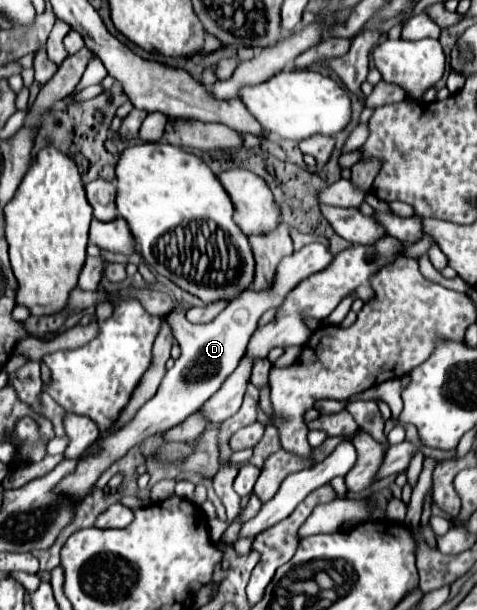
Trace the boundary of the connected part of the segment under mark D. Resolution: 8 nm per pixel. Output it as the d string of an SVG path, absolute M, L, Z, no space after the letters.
M310 243L306 247L302 247L300 251L294 251L290 257L284 257L276 269L274 275L274 285L270 285L270 289L262 289L262 291L254 291L248 289L246 293L242 293L238 299L230 301L230 305L210 323L204 325L194 325L186 319L186 315L182 313L182 309L174 309L168 315L168 323L174 331L174 337L180 345L180 357L176 359L174 367L166 371L158 393L146 401L146 405L142 405L142 409L138 409L138 413L126 423L122 425L122 429L118 433L114 433L114 437L110 437L110 441L106 441L106 445L102 445L102 453L98 453L98 457L94 457L90 453L90 459L86 457L86 461L82 461L82 465L78 465L78 469L74 469L74 473L70 473L70 477L62 479L62 485L58 485L58 489L62 489L62 493L74 493L74 497L88 497L96 485L96 481L100 479L100 475L112 465L116 463L120 457L124 457L134 445L140 445L146 437L172 429L176 425L180 425L188 415L192 415L206 399L210 399L220 385L224 383L224 379L236 369L236 365L240 363L242 355L246 353L246 345L248 339L252 335L252 331L256 331L260 317L268 311L268 309L276 309L278 305L282 305L282 297L286 297L286 293L290 293L290 289L294 289L294 285L298 285L300 281L304 281L306 277L326 269L332 261L332 253L328 251L328 247L320 245L320 243Z

